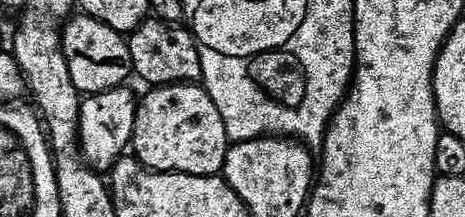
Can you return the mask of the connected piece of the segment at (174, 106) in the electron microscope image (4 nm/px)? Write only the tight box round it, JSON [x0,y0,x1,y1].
[132,83,228,175]

